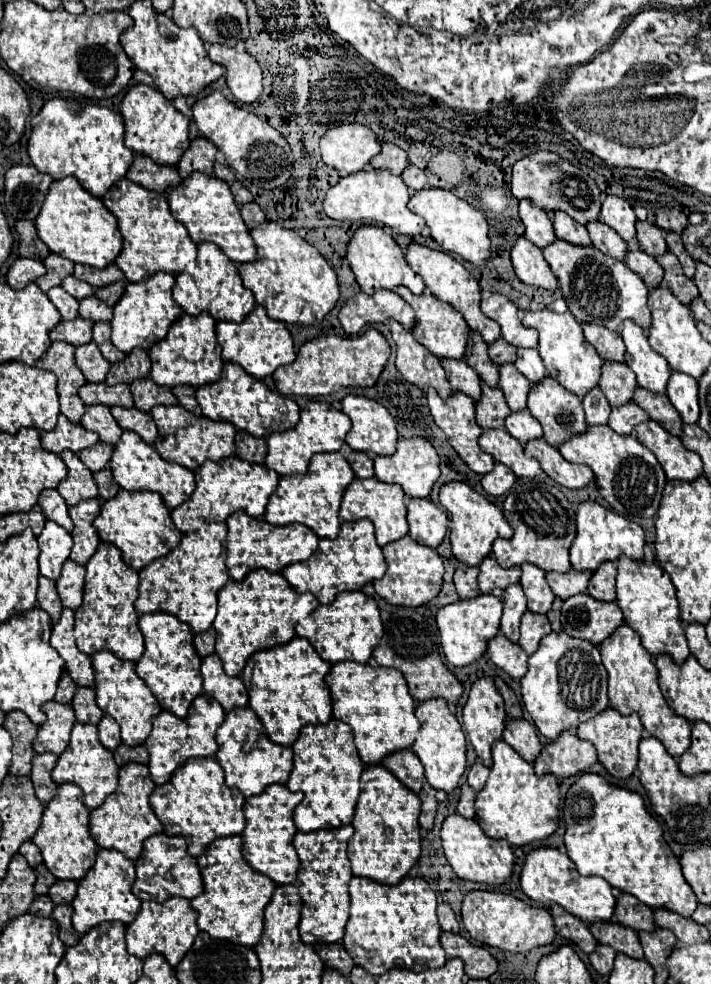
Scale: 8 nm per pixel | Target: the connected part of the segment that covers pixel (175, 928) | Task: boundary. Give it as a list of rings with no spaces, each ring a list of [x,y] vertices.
[[[170,897],[164,903],[144,901],[136,919],[126,925],[126,945],[130,955],[136,955],[138,959],[148,957],[150,953],[160,953],[170,963],[170,967],[176,967],[192,947],[198,933],[200,929],[196,925],[196,911],[192,911],[188,899]]]

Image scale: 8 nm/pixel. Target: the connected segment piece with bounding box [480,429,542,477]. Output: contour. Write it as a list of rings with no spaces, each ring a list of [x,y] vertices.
[[[486,429],[480,435],[480,447],[488,455],[492,455],[496,463],[510,467],[516,477],[534,477],[542,473],[540,463],[534,457],[526,455],[522,445],[504,429]]]

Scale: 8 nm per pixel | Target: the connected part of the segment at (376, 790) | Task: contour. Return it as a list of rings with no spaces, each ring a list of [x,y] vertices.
[[[368,765],[360,777],[360,799],[354,815],[354,837],[348,843],[348,859],[356,877],[368,877],[384,885],[398,885],[420,857],[420,799],[400,783],[386,767]]]

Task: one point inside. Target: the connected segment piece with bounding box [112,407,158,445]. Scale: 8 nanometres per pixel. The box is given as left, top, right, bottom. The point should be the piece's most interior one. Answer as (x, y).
(130, 419)

